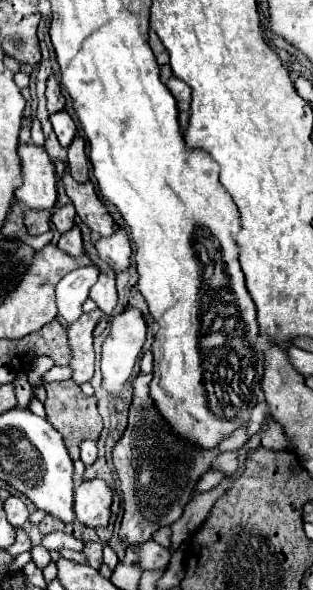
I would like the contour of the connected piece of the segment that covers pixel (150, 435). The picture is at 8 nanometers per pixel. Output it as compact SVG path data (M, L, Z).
M138 374L134 378L134 398L128 428L114 446L114 468L120 478L124 500L120 538L126 540L128 548L136 548L136 544L150 540L158 528L176 522L182 516L184 506L192 500L200 476L210 470L216 456L248 442L244 428L234 430L216 448L200 448L194 442L182 440L182 436L174 434L174 430L170 432L170 426L166 426L166 420L150 398L150 382L152 374Z

